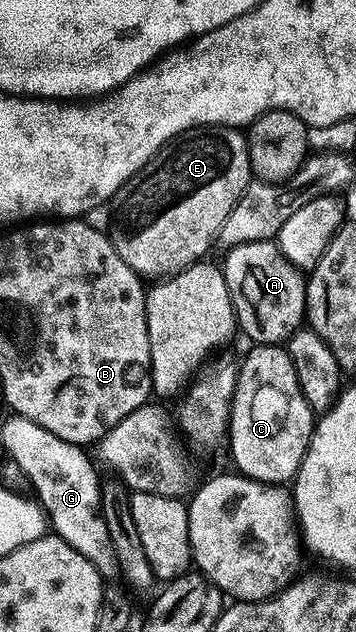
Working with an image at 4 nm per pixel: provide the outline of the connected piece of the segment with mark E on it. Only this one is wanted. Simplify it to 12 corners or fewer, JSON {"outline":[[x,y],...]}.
{"outline":[[201,126],[111,198],[109,237],[144,280],[216,245],[253,180],[247,138]]}

